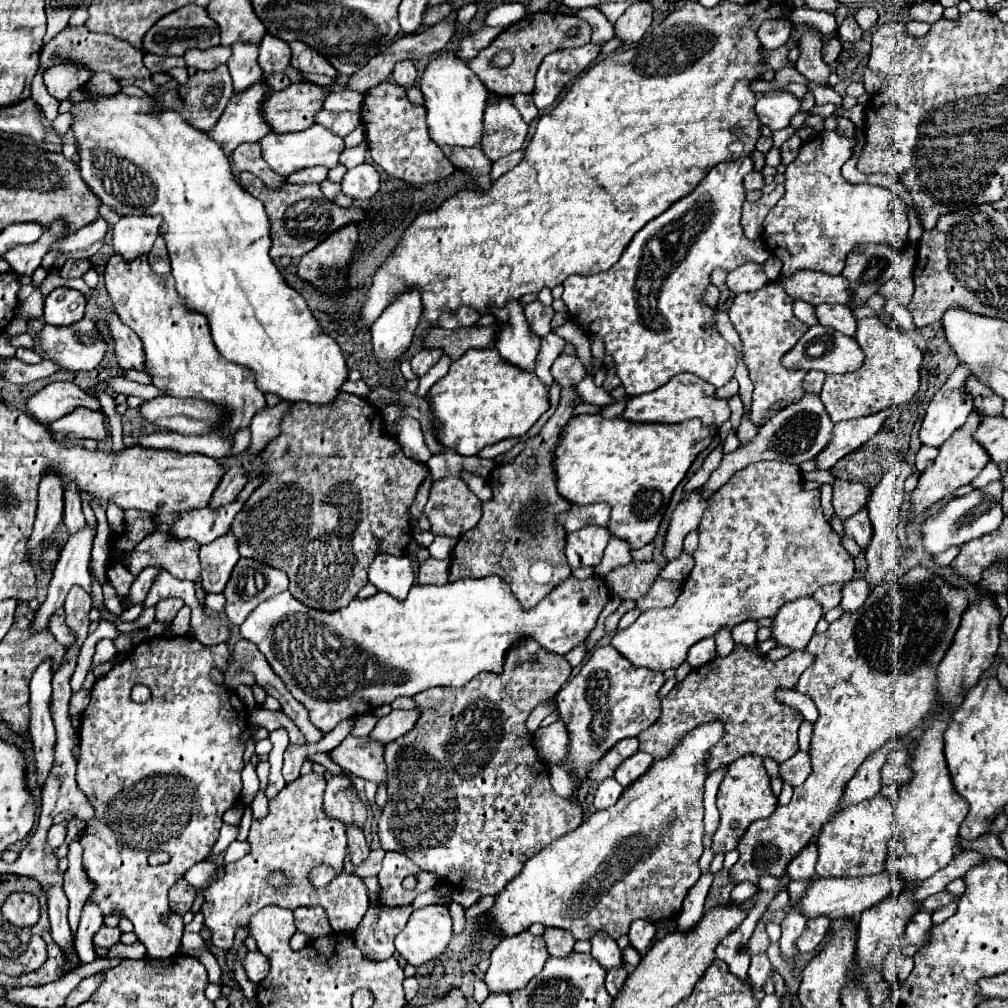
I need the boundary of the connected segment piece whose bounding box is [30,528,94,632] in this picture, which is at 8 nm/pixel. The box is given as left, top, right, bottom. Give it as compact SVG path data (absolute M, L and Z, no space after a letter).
M84 528L78 534L70 536L68 542L64 544L64 548L60 552L60 558L58 558L58 564L54 568L52 580L50 580L50 586L48 586L46 602L34 614L34 620L32 620L32 626L30 626L32 632L46 630L50 618L64 604L64 598L74 584L78 584L86 592L90 592L88 560L90 560L92 540L94 540L92 532L88 528Z

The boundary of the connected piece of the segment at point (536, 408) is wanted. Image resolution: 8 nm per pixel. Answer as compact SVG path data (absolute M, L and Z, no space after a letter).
M496 348L466 350L462 358L452 362L450 372L426 392L422 402L426 412L436 422L438 440L444 446L454 448L462 456L476 456L484 446L496 444L510 436L524 436L534 426L534 422L548 410L546 388L538 380L538 376L532 372L524 372L518 366L512 366L498 354Z

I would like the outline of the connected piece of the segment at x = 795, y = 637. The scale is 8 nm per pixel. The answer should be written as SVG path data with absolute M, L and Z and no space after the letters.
M798 598L794 602L788 602L782 606L782 610L778 610L770 626L776 646L804 650L820 618L822 608L812 598Z

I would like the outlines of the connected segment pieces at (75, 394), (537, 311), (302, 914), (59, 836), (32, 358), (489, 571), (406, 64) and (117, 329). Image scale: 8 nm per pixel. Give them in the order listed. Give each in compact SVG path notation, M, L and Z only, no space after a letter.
M52 382L26 400L26 410L44 426L78 406L90 410L100 408L98 400L92 394L78 388L74 382Z
M530 302L530 304L524 306L524 316L526 316L528 324L530 324L530 330L532 330L538 338L546 336L546 334L552 330L552 326L550 326L552 314L554 314L552 306L544 306L544 304L540 304L540 302Z
M314 906L314 908L296 908L294 918L296 918L296 930L306 934L310 940L334 934L334 930L330 930L330 922L326 918L326 912L318 906Z
M52 824L52 828L48 830L48 838L46 838L46 844L52 846L52 848L58 848L66 838L66 824Z
M17 348L16 356L26 364L38 364L42 360L42 356L32 348Z
M562 390L560 406L554 416L542 426L540 436L528 440L528 446L514 462L496 466L488 478L494 492L490 502L482 504L482 520L474 530L462 534L452 550L450 582L458 578L500 576L518 598L524 610L532 610L554 586L570 578L566 562L566 532L556 522L556 514L566 510L568 500L556 492L556 482L550 466L552 448L558 442L558 432L568 422L568 390Z
M402 60L398 62L398 66L394 66L394 72L392 72L396 84L408 88L412 86L416 80L418 80L418 72L416 72L416 66L412 60Z
M104 310L102 312L114 342L114 354L118 360L118 366L128 370L128 368L136 368L142 370L144 368L144 352L142 352L142 342L140 338L126 326L122 324L122 320L114 314L114 310Z

